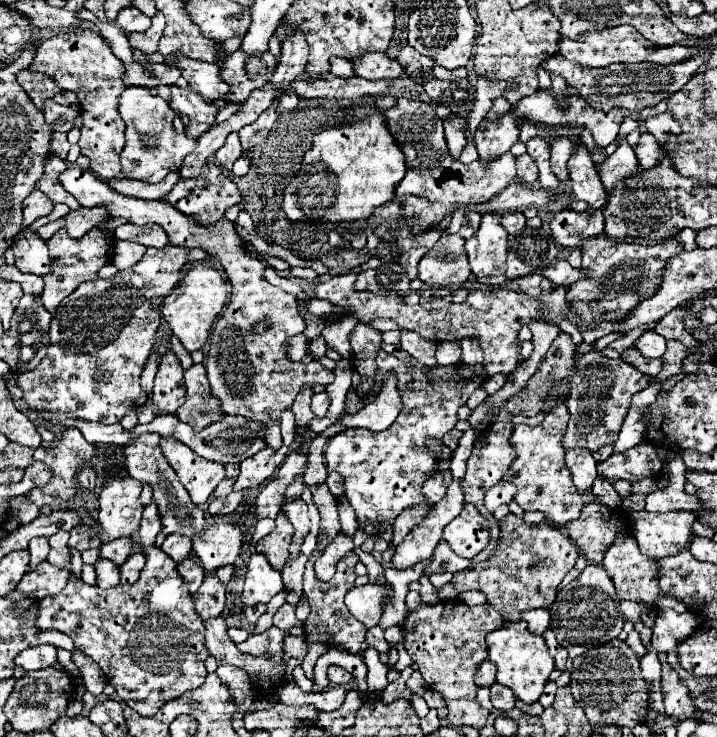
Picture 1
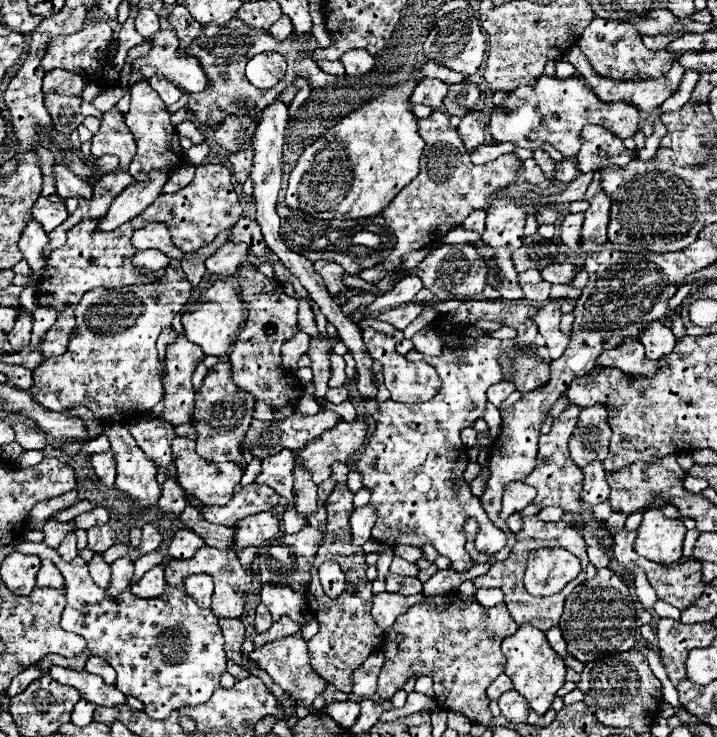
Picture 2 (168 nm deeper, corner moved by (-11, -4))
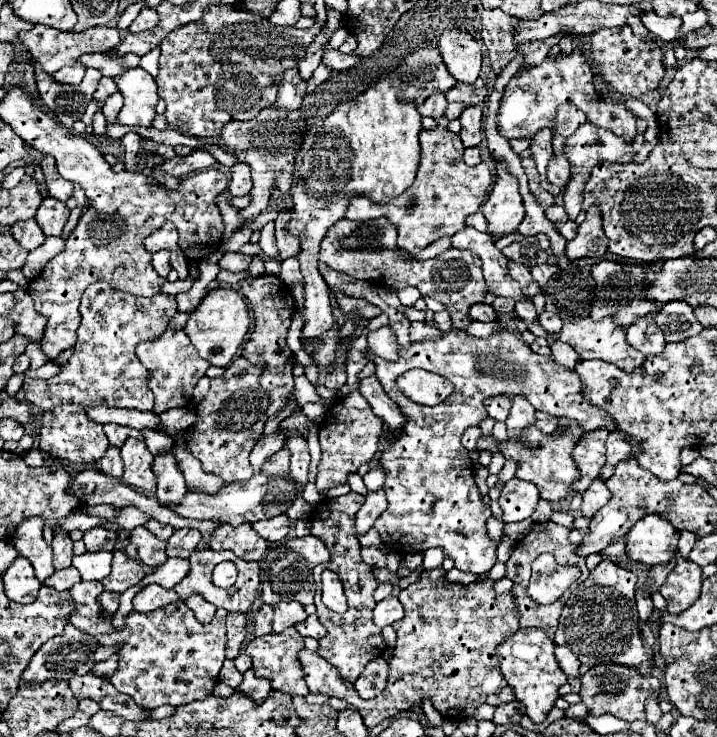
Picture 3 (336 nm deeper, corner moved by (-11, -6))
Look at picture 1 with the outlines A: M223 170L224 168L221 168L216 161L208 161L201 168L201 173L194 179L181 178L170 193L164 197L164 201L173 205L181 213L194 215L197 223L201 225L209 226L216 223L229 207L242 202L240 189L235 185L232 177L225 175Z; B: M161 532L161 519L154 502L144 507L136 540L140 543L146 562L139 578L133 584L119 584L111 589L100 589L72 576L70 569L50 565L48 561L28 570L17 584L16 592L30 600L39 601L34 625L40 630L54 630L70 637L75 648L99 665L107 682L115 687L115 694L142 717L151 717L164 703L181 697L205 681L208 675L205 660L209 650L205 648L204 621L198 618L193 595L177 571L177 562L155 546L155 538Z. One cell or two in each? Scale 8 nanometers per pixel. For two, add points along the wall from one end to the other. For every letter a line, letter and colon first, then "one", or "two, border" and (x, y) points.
A: one
B: two, border (71, 575), (66, 585), (59, 592), (38, 600)

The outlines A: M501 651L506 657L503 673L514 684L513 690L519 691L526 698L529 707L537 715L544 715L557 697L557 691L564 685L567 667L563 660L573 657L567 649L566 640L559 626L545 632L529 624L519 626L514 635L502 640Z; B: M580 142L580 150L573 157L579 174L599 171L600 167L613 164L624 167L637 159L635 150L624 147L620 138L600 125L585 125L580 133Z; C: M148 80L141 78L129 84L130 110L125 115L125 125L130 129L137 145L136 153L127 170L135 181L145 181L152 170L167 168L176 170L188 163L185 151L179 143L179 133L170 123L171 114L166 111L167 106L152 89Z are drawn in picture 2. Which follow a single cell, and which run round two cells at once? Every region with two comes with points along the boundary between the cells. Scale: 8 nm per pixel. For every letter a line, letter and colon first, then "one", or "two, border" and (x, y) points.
A: two, border (545, 632), (549, 646), (562, 660)
B: one
C: one

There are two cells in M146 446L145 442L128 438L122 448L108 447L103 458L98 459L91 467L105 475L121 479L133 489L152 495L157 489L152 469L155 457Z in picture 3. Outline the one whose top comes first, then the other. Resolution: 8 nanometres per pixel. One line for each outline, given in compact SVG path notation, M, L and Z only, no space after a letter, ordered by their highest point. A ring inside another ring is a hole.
M128 438L124 441L120 454L124 469L121 481L144 494L152 495L157 489L152 463L155 457L146 443Z
M113 446L108 447L103 458L98 459L91 467L97 469L97 471L103 472L105 475L121 479L124 465L120 454L120 448Z

